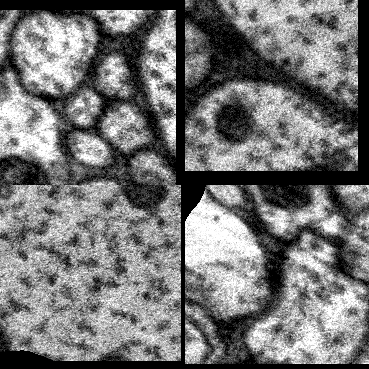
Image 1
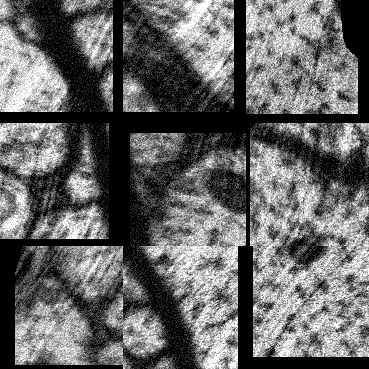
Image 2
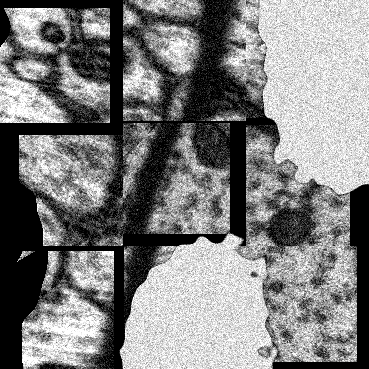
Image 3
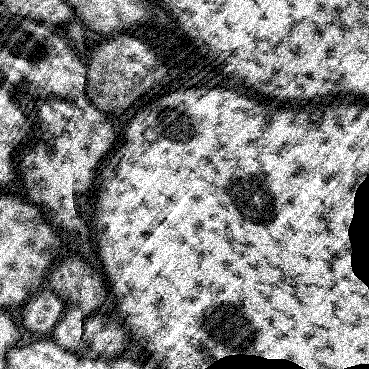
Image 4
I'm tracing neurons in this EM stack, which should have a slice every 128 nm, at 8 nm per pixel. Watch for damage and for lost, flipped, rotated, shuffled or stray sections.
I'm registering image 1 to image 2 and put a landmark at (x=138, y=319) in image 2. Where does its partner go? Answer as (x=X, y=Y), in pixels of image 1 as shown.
(x=119, y=107)

